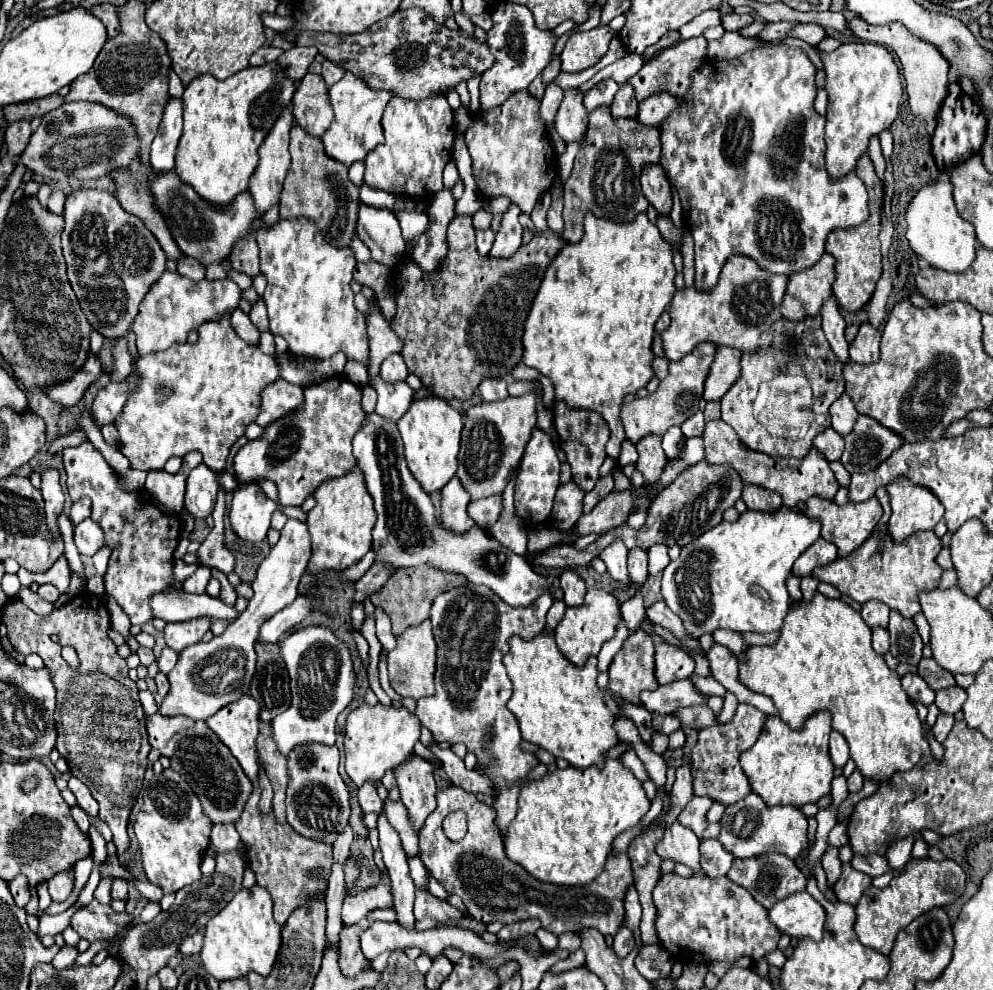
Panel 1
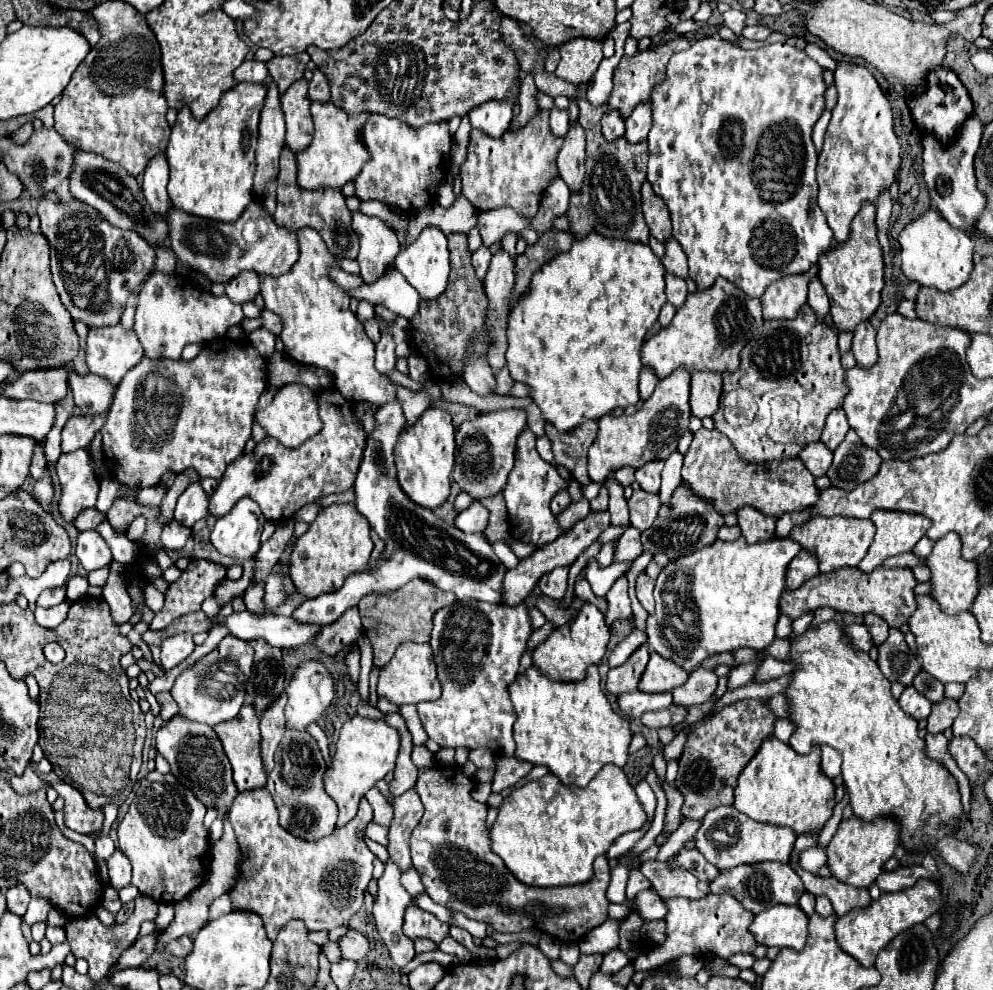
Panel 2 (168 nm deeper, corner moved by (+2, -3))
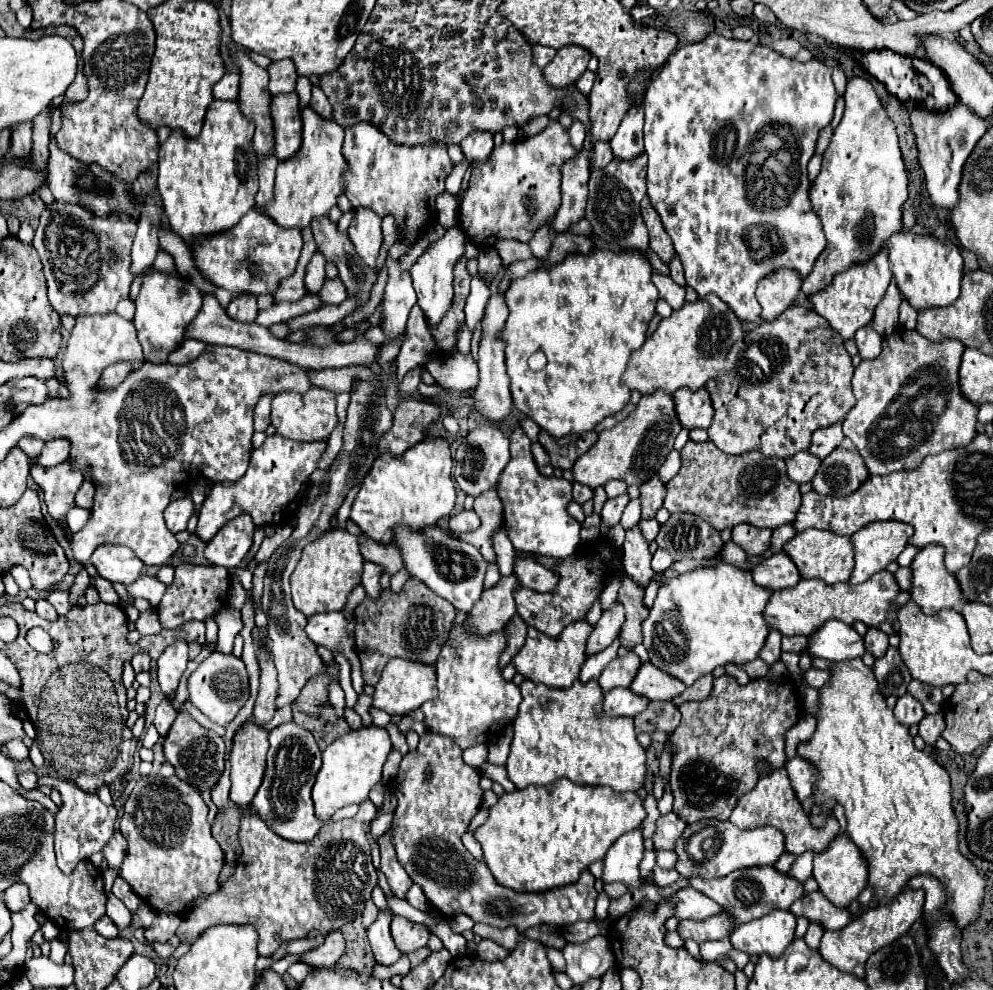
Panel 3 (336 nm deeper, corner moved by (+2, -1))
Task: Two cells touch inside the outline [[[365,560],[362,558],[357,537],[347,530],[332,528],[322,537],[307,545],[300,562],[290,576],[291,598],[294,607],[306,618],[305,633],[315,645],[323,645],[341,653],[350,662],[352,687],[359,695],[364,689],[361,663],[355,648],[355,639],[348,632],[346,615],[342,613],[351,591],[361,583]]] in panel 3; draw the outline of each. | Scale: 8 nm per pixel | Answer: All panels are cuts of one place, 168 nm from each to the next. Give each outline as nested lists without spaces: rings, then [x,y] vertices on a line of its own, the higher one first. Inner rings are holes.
[[[340,528],[324,533],[304,548],[300,562],[290,576],[294,607],[306,619],[320,613],[343,611],[351,591],[361,583],[364,563],[355,535]]]
[[[342,611],[320,613],[306,619],[305,633],[315,645],[323,645],[330,649],[332,654],[337,651],[348,659],[352,669],[352,687],[359,696],[362,694],[365,681],[355,648],[355,639],[352,639],[352,635],[346,629],[347,623],[346,615]]]

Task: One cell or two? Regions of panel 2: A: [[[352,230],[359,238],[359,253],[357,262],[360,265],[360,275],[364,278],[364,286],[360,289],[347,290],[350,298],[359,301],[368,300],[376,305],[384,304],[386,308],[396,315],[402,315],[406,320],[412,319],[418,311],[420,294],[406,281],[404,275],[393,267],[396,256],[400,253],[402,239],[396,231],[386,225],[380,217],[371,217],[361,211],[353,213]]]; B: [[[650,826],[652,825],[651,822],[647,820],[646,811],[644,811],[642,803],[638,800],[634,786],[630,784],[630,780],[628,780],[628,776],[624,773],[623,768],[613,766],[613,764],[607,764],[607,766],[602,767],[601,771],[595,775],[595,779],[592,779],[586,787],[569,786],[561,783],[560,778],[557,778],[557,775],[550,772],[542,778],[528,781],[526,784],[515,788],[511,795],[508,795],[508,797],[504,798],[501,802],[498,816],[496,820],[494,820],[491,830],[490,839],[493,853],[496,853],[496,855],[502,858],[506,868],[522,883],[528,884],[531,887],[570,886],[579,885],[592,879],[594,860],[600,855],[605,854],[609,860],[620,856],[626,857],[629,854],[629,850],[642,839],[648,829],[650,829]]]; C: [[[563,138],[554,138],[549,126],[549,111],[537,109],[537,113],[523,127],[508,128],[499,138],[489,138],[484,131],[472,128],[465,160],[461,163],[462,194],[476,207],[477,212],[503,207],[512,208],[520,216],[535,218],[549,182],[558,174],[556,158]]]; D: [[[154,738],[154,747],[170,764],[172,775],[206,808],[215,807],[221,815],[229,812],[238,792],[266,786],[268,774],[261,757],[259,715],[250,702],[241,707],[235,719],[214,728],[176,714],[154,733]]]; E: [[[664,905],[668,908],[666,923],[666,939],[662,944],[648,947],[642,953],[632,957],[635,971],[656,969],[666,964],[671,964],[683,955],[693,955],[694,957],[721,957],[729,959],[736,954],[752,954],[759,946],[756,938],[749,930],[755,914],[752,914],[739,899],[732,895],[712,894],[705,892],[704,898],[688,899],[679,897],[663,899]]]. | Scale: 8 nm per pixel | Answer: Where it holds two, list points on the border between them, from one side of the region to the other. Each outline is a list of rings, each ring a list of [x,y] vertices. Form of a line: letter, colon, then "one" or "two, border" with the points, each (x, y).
A: two, border (392, 266), (372, 283), (365, 284)
B: two, border (646, 819), (638, 829), (629, 830), (622, 834), (605, 853)
C: one
D: two, border (213, 728), (230, 763), (233, 782), (238, 791)
E: one

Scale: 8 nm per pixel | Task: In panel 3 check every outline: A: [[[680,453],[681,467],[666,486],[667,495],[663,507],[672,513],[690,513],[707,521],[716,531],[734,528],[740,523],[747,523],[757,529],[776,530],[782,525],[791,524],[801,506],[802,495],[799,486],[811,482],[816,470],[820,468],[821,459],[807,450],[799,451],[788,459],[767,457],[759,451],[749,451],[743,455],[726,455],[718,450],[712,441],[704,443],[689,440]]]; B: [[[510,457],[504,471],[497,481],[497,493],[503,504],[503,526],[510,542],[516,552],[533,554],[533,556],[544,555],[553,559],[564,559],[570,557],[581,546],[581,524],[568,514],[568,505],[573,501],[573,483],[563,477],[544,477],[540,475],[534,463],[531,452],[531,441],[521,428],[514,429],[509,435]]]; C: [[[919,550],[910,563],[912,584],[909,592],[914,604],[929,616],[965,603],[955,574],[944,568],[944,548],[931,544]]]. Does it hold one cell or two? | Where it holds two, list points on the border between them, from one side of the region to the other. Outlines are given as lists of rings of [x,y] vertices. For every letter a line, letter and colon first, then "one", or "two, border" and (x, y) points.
A: two, border (785, 460), (785, 473), (799, 485)
B: one
C: one

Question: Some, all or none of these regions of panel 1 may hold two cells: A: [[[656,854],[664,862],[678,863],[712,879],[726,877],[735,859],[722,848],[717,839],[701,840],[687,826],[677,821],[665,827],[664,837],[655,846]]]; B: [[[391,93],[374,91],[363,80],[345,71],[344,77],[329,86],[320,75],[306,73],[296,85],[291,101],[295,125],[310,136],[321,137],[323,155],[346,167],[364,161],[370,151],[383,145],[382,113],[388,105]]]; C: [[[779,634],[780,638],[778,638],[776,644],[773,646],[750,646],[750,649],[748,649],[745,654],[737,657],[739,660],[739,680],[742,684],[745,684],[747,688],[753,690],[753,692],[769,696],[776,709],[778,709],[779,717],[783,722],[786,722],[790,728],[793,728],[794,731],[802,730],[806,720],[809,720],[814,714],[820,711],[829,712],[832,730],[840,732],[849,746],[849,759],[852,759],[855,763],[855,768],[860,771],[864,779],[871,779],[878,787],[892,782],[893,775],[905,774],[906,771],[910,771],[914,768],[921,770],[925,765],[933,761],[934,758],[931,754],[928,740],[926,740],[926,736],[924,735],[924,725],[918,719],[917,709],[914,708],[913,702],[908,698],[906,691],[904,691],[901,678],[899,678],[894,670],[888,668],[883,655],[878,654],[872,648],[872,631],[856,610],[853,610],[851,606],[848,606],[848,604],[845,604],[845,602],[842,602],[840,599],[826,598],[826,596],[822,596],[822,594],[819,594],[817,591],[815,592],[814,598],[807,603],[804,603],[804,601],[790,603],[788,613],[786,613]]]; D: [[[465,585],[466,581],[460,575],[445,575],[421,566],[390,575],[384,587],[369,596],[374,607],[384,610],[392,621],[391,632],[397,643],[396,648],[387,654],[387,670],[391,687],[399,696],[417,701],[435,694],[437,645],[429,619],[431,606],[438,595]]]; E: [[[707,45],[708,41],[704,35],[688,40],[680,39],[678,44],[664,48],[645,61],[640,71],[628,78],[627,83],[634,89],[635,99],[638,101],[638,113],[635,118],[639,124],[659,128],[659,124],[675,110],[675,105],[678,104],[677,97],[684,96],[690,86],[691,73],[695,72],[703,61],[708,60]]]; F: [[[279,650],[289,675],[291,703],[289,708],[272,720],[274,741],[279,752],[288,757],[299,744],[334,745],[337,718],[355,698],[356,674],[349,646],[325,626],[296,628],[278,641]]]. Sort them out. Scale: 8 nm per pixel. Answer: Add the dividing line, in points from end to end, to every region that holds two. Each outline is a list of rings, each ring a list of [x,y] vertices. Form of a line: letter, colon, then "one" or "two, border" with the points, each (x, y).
A: two, border (701, 840), (698, 847), (698, 859), (702, 873)
B: two, border (329, 87), (326, 91), (326, 98), (333, 112), (333, 118), (321, 137)
C: one
D: two, border (428, 619), (408, 627), (396, 637)
E: two, border (677, 96), (668, 91), (663, 91), (646, 97), (638, 103)
F: one

